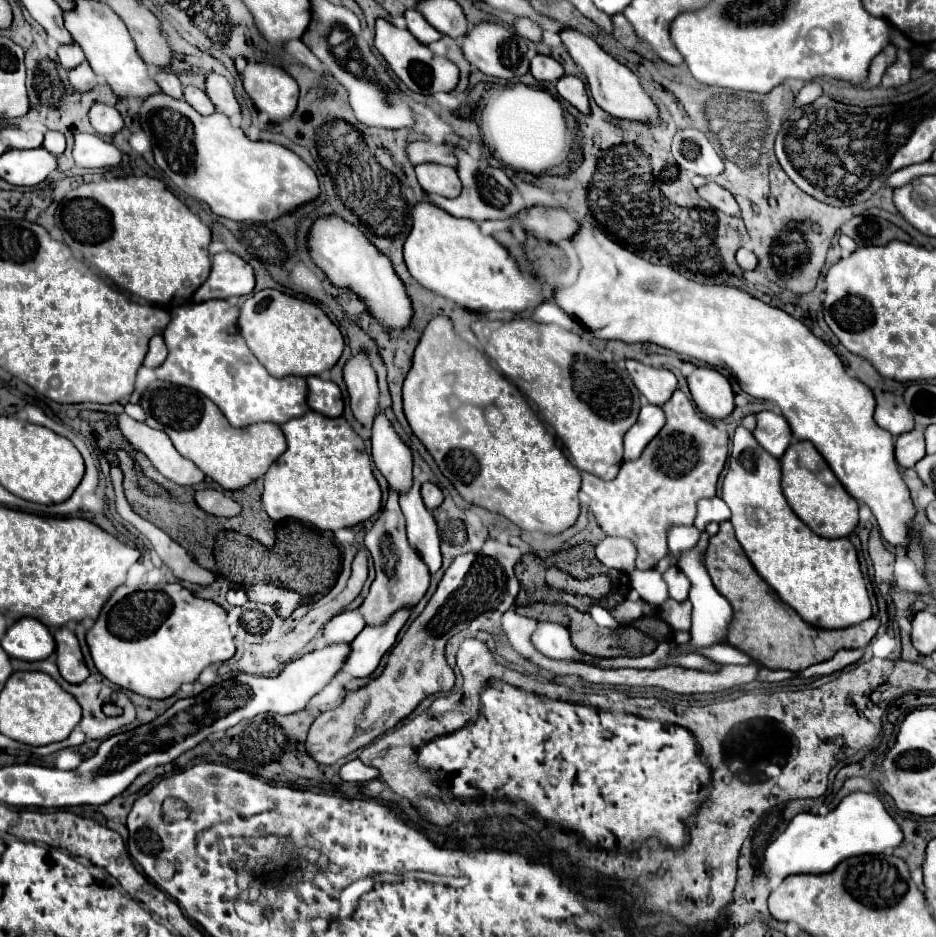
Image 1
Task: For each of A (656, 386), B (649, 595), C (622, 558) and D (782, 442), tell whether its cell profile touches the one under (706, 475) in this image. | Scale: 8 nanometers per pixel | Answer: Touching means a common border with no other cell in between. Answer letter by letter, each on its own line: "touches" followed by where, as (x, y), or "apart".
A: touches (669, 398)
B: touches (644, 569)
C: touches (631, 543)
D: apart

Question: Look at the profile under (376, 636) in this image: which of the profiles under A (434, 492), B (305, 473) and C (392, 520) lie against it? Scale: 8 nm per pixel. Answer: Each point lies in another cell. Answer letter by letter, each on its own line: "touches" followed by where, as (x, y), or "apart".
A: apart
B: apart
C: touches (390, 619)

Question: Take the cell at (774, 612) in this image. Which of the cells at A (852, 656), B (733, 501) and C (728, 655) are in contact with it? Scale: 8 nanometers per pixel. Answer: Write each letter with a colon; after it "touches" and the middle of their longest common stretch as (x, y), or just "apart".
A: touches (830, 657)
B: touches (779, 595)
C: touches (741, 651)

